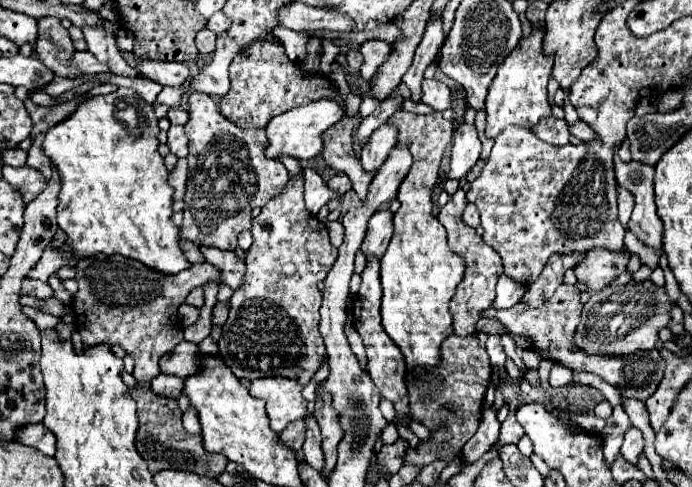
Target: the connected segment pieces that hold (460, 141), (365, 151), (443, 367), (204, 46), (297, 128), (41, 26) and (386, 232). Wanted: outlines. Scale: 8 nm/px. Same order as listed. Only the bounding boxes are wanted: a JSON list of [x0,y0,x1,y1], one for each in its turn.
[[448,124,482,180],[360,124,396,172],[398,334,492,468],[196,28,216,54],[266,100,342,160],[36,16,80,76],[360,208,392,258]]

